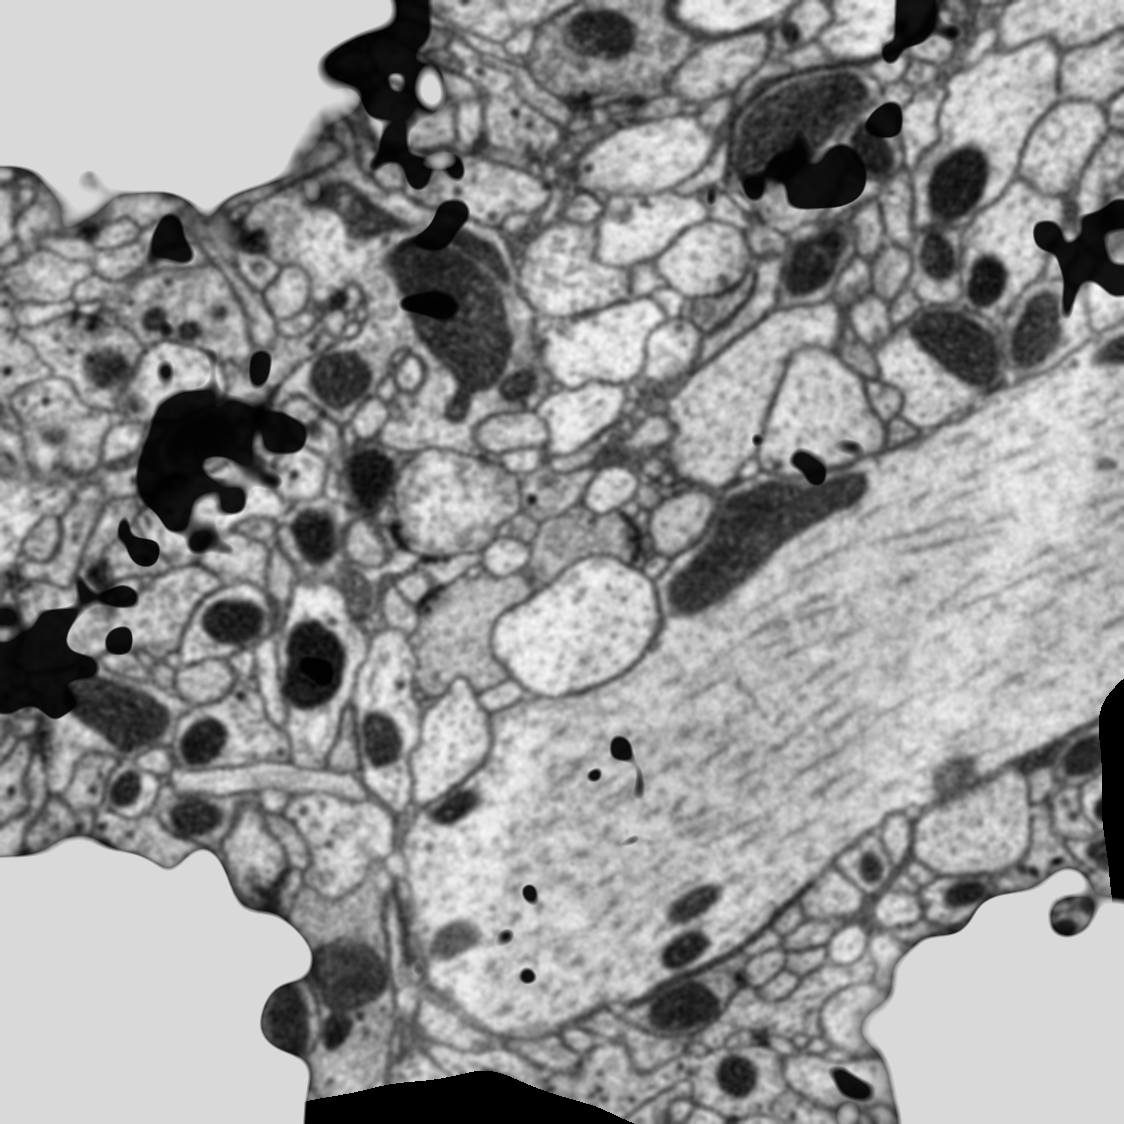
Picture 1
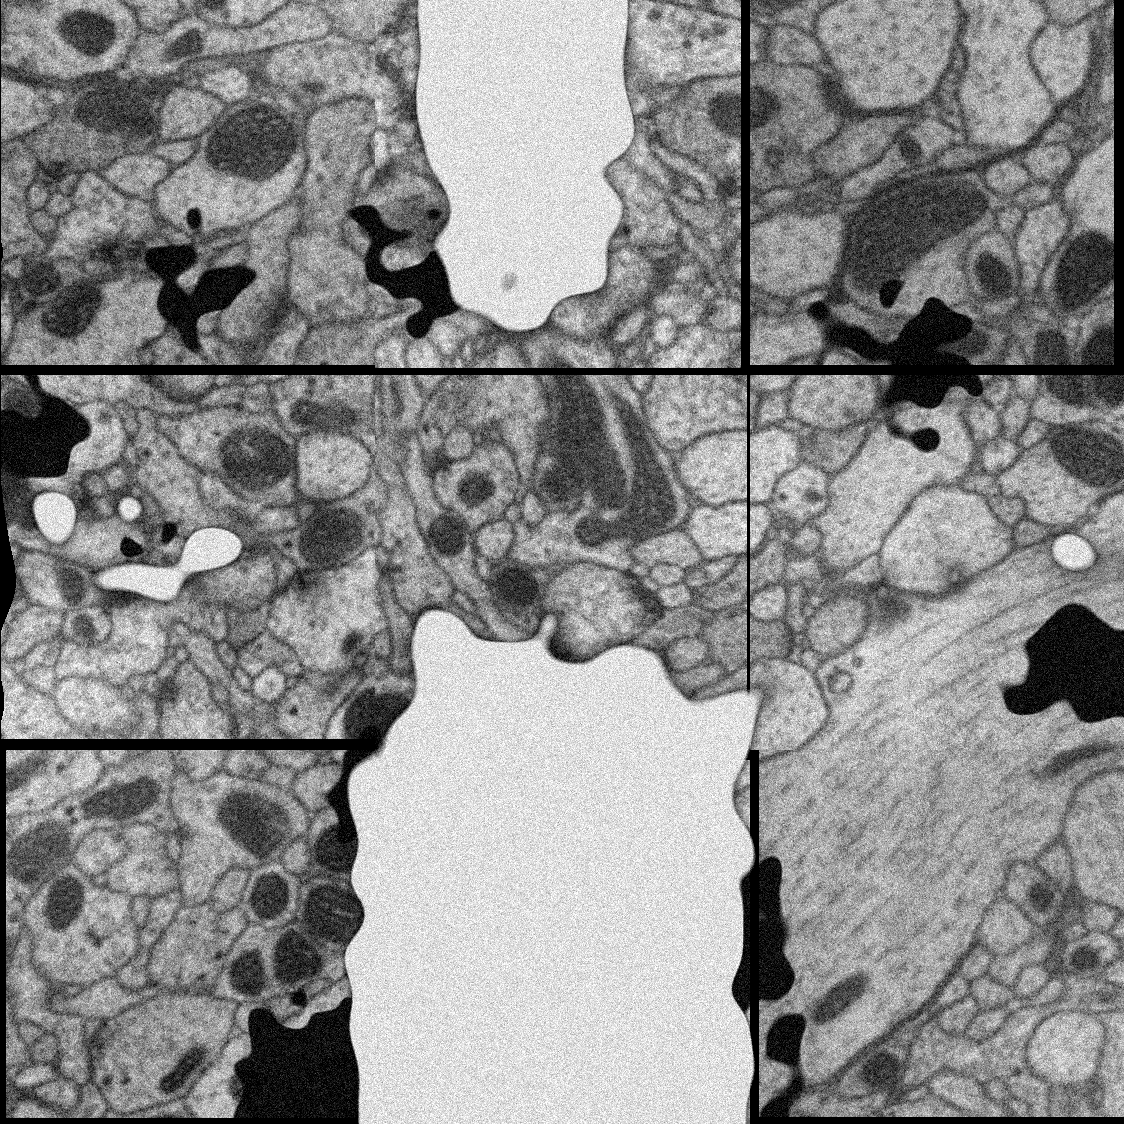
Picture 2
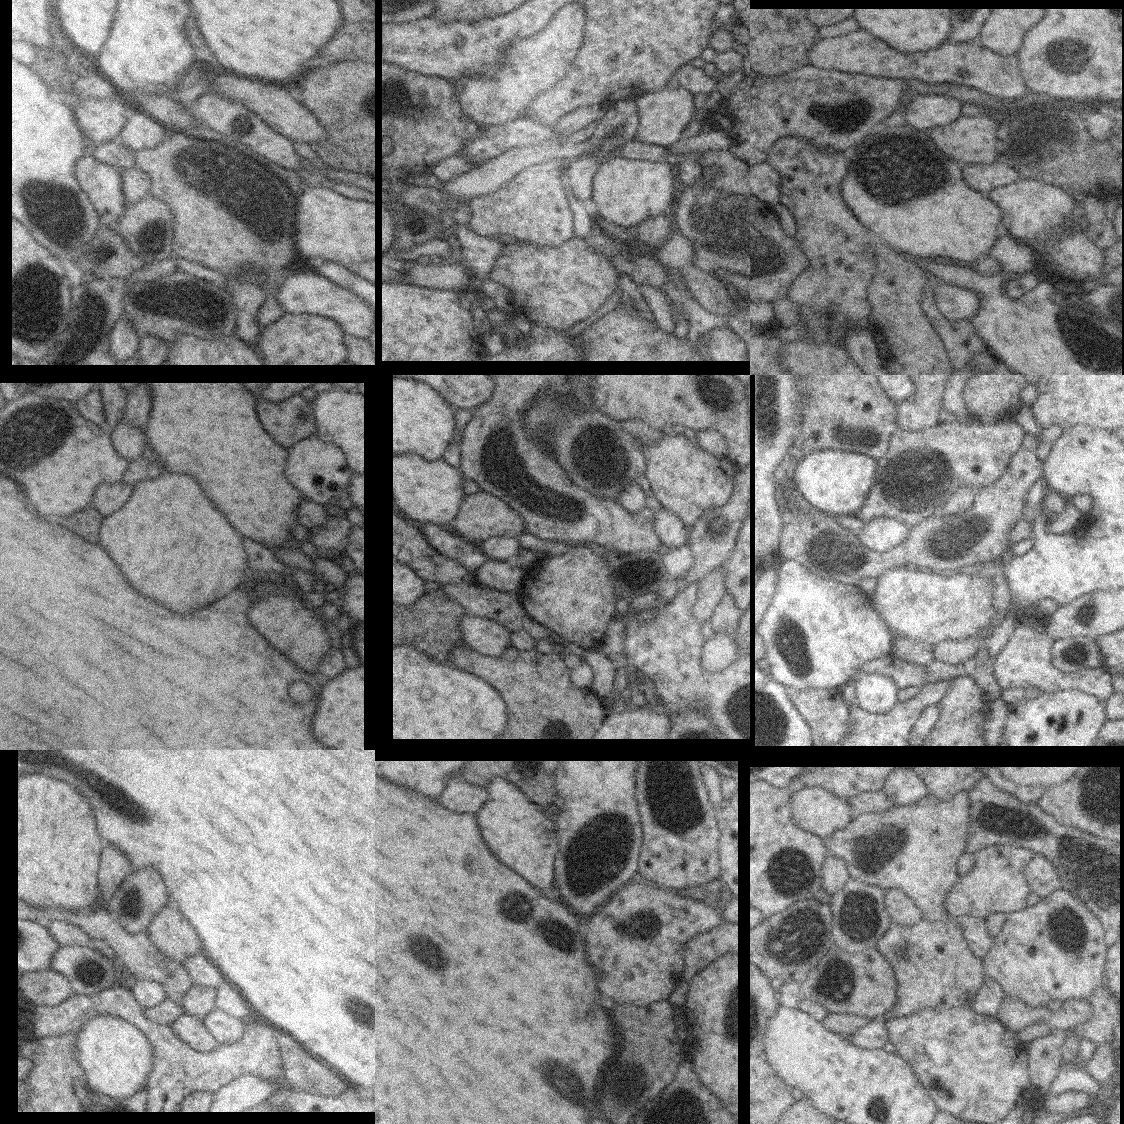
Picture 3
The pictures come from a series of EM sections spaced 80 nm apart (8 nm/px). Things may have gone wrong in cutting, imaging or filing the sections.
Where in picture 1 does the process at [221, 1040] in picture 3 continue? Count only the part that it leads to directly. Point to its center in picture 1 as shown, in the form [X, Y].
[760, 969]

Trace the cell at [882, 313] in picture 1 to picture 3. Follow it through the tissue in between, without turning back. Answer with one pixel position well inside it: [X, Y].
[128, 440]

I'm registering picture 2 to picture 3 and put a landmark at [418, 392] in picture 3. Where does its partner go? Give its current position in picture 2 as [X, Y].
[727, 440]

